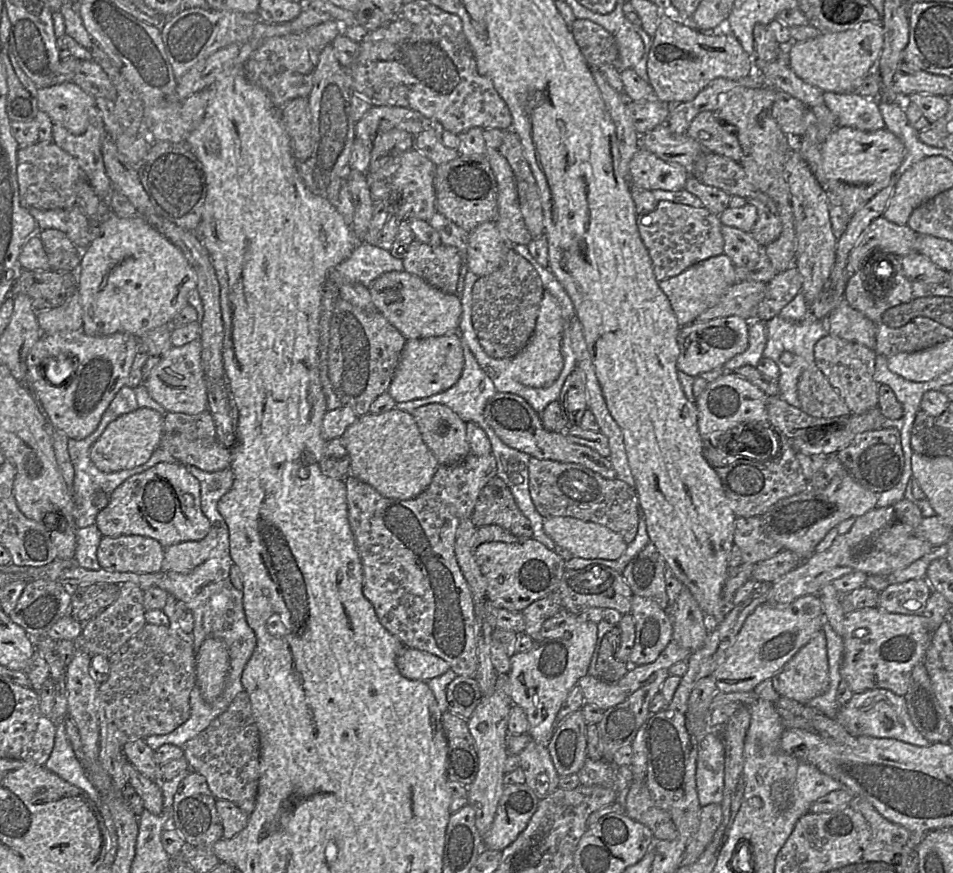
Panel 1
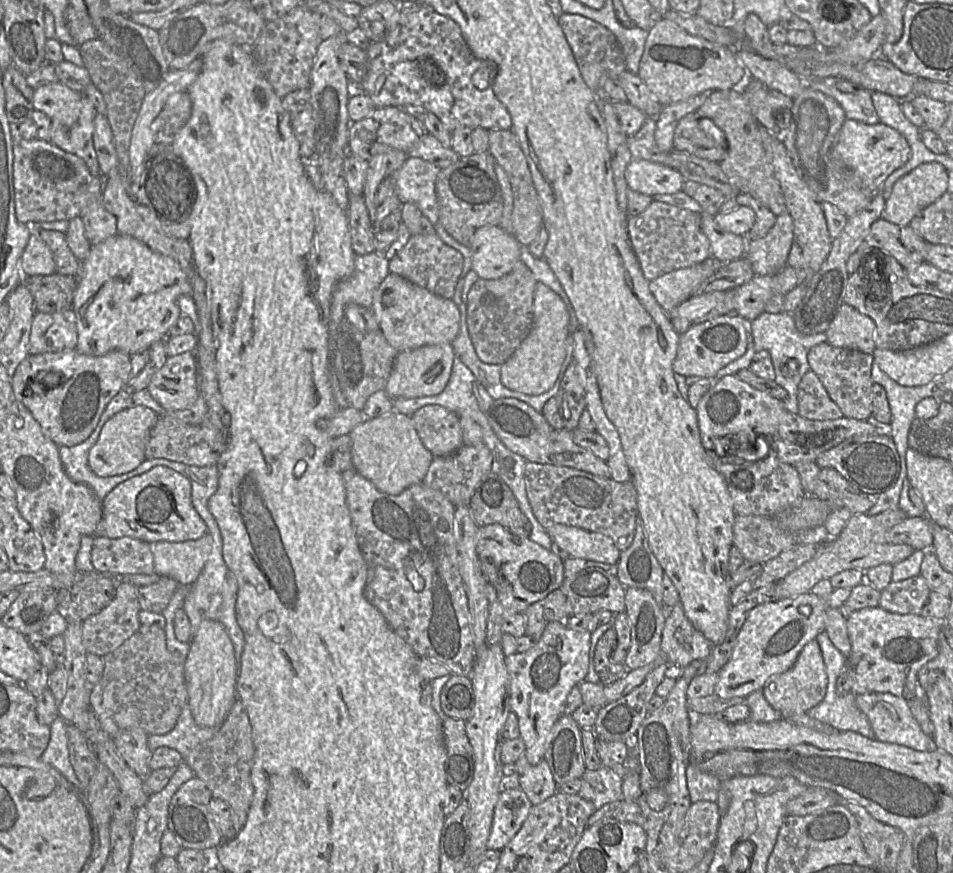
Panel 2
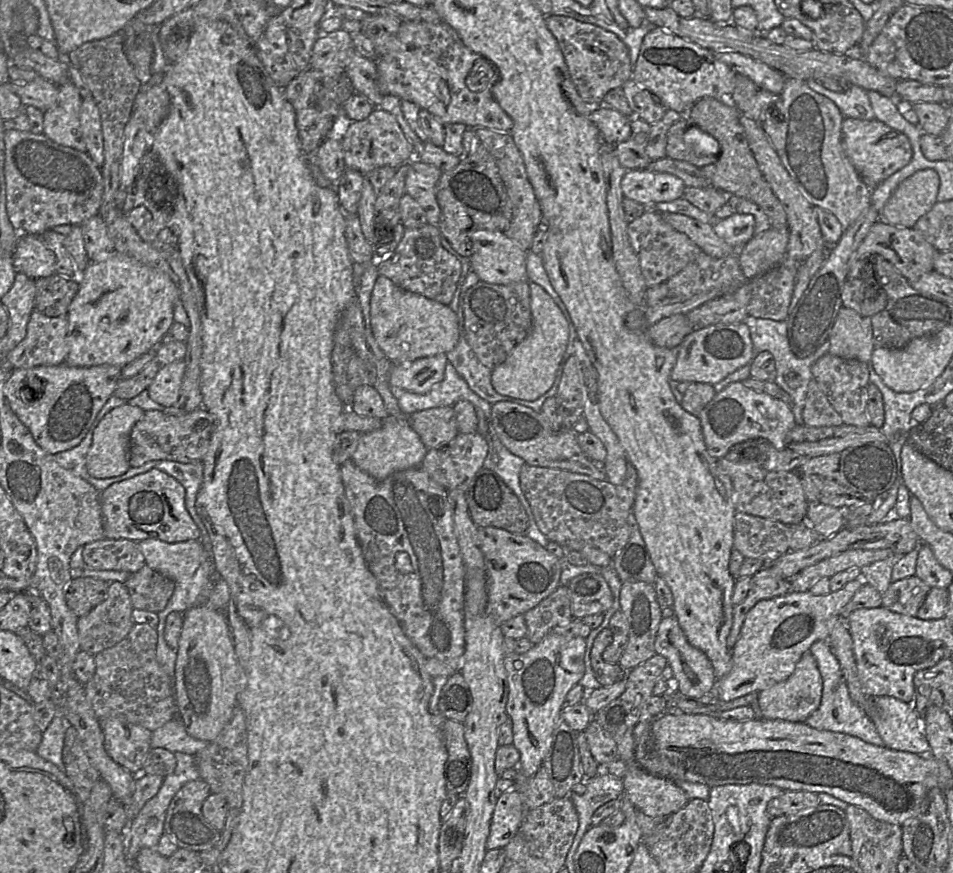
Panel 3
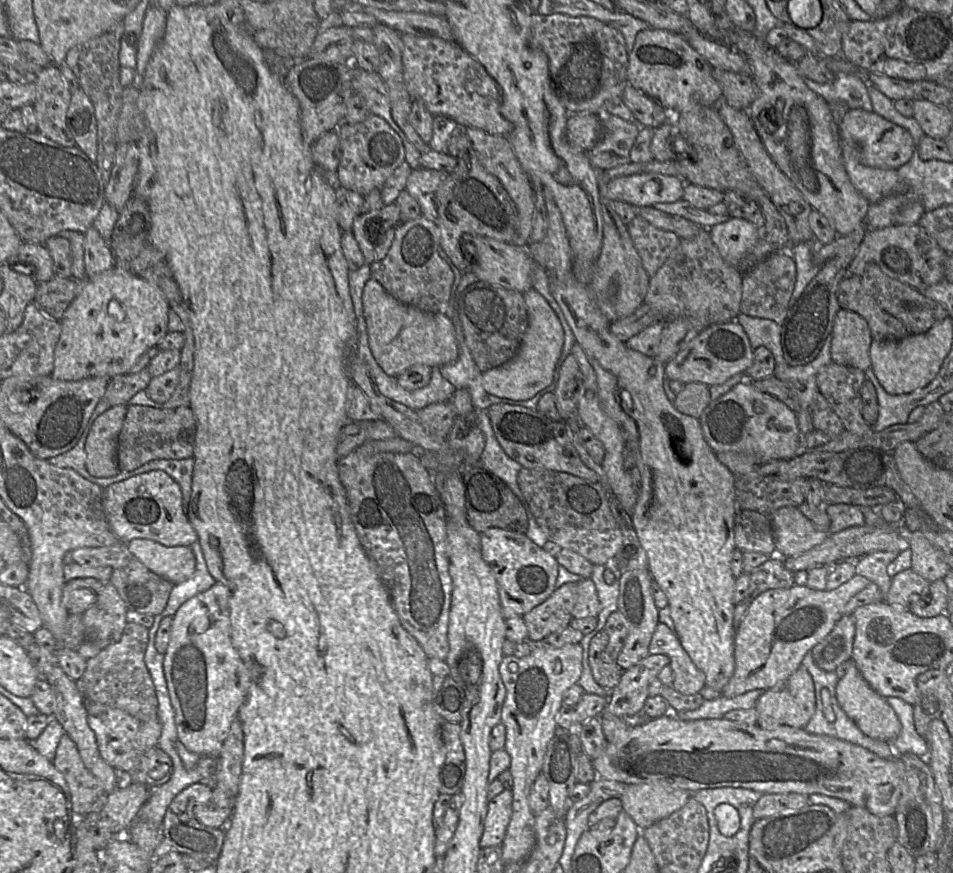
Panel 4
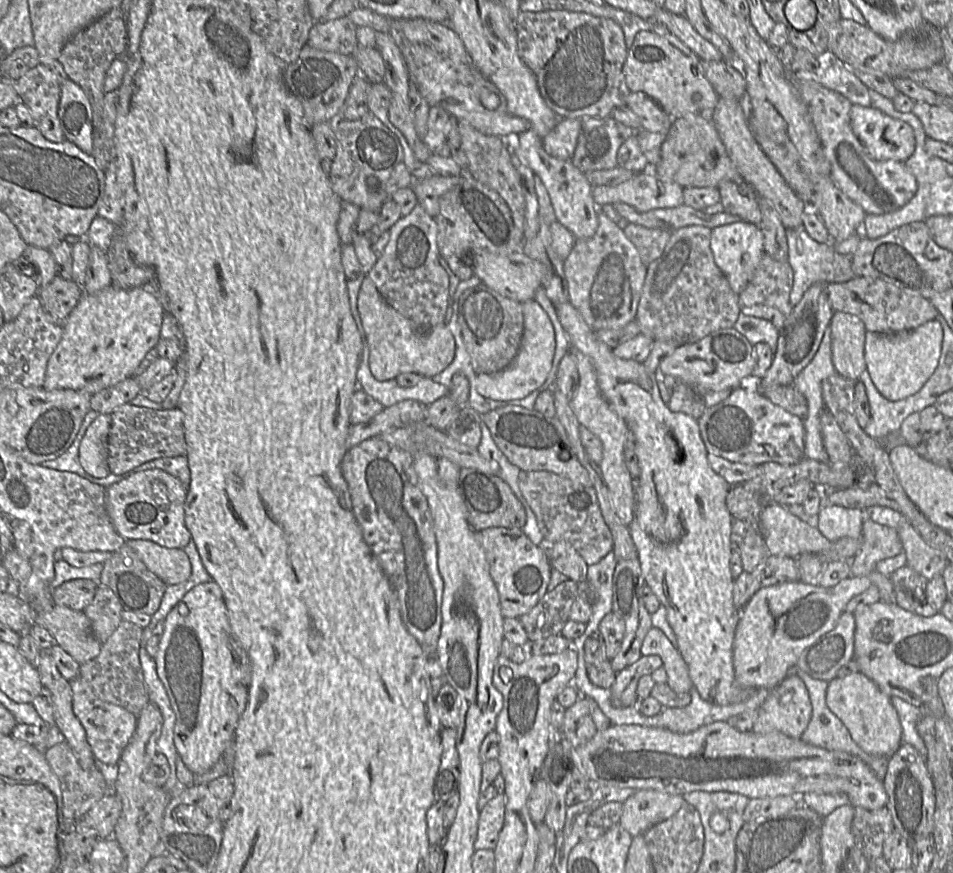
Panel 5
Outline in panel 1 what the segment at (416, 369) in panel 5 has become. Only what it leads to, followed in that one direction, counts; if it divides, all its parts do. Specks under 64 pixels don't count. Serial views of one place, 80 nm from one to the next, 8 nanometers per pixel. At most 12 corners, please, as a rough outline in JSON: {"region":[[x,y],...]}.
{"region":[[404,270],[369,287],[407,340],[457,333],[461,299]]}

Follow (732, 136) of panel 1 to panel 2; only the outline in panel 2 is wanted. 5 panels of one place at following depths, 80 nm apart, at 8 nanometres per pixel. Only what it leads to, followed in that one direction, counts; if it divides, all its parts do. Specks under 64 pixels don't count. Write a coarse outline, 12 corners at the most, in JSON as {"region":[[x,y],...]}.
{"region":[[694,112],[676,126],[673,151],[720,163],[724,134]]}

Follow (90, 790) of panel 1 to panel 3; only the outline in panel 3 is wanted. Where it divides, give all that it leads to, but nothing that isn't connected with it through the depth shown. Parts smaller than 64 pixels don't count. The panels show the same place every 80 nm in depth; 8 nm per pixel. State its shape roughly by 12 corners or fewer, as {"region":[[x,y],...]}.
{"region":[[57,713],[35,751],[64,771],[67,721]]}

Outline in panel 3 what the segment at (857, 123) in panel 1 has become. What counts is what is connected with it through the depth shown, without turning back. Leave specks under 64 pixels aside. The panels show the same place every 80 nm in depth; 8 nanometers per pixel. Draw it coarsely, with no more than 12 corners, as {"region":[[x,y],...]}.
{"region":[[813,79],[810,89],[833,101],[845,118],[873,120],[868,91],[833,92]]}

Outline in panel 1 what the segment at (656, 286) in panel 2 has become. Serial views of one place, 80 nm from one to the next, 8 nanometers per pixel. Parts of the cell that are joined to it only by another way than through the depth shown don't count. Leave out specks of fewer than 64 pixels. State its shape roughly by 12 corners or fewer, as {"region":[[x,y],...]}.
{"region":[[722,254],[659,281],[680,327],[736,283]]}

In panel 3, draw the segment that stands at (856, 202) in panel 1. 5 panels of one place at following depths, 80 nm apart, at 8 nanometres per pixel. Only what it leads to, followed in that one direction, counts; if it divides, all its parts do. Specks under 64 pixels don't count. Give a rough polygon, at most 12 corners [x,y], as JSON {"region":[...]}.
{"region":[[844,118],[847,157],[869,188],[912,159],[908,137]]}

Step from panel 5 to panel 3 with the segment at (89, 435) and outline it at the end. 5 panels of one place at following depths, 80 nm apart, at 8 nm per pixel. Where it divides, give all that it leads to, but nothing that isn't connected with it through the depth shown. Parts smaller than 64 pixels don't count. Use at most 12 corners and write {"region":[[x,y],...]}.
{"region":[[144,410],[108,412],[93,433],[87,471],[97,479],[129,470],[130,433]]}

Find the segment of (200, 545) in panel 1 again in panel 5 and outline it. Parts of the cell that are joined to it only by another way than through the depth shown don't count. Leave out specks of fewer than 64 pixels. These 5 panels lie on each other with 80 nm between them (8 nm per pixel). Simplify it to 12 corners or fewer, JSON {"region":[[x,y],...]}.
{"region":[[141,539],[126,543],[166,585],[189,578],[183,549]]}

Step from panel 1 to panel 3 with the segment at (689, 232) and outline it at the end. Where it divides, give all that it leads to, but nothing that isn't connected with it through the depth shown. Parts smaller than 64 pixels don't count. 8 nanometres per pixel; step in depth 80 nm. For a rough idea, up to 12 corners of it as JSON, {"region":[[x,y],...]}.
{"region":[[647,208],[627,225],[648,287],[702,252]]}

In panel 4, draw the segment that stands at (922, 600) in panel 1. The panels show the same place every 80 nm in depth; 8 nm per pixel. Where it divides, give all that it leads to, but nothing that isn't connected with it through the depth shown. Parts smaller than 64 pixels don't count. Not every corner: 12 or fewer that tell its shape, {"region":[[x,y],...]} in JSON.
{"region":[[911,568],[891,578],[885,601],[908,609],[912,595],[929,594],[930,582]]}

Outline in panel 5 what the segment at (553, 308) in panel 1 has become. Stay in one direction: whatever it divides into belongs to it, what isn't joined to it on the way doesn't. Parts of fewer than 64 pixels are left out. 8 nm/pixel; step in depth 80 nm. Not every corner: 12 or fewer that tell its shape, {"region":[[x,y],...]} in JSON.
{"region":[[523,302],[524,330],[513,362],[480,373],[476,389],[500,401],[545,383],[556,341],[551,319]]}

